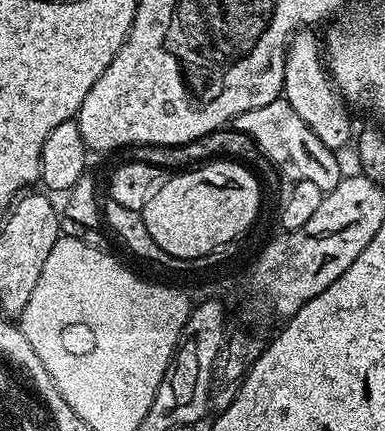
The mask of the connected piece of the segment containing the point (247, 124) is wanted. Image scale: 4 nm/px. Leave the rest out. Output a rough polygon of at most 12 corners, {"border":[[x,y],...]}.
{"border":[[284,97],[232,126],[291,183],[325,192],[342,182],[339,155]]}

